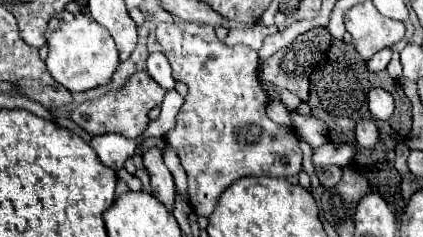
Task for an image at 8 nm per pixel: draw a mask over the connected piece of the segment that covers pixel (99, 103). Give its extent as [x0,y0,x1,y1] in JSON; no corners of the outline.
[69,72,167,140]

